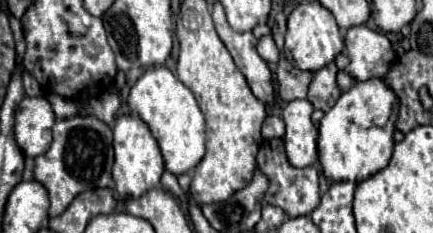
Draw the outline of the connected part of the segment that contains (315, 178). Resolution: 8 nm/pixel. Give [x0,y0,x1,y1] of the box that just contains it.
[257,140,319,216]

